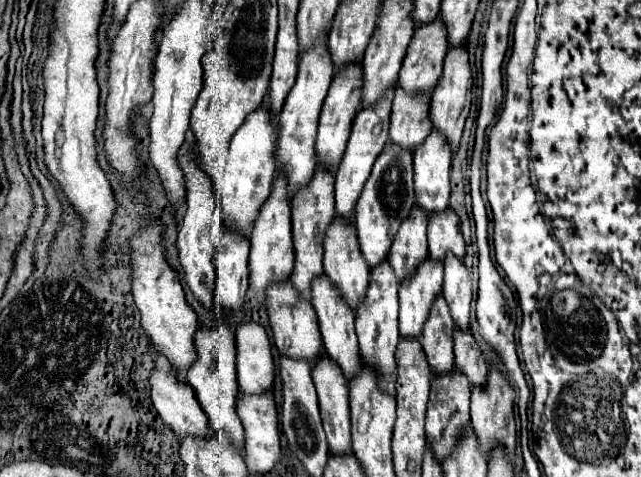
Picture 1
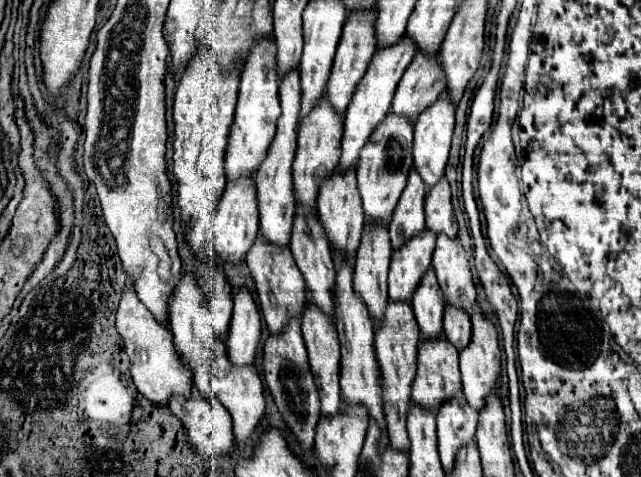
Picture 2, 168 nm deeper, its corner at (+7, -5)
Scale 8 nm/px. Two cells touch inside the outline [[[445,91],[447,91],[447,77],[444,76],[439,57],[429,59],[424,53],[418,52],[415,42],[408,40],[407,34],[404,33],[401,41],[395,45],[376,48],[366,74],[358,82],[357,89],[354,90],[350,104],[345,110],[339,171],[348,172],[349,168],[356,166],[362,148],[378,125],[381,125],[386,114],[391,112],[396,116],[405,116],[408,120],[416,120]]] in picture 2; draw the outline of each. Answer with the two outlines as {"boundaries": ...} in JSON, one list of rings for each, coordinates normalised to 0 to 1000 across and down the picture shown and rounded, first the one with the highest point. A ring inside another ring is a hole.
{"boundaries":[[[[632,69],[626,75],[626,86],[616,94],[607,94],[605,101],[587,101],[571,155],[559,172],[557,187],[552,189],[546,218],[538,231],[538,266],[532,300],[532,331],[529,331],[530,361],[543,361],[544,352],[555,348],[565,310],[590,262],[594,262],[602,239],[610,233],[618,182],[621,182],[633,143],[643,130],[649,107],[647,88],[637,84]]],[[[649,107],[618,182],[608,235],[649,252],[694,191],[697,161],[693,159],[685,119],[669,124],[661,111]]]]}

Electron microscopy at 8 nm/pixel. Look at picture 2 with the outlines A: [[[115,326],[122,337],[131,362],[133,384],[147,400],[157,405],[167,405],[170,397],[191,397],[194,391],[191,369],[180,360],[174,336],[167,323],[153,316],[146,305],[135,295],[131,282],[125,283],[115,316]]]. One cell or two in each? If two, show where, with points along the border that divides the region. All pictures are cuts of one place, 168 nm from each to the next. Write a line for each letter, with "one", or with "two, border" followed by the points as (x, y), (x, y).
A: one

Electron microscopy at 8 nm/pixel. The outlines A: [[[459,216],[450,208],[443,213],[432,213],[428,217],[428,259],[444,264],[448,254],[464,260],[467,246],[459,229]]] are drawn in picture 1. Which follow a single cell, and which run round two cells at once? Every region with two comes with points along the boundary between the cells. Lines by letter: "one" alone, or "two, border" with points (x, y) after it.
A: one

